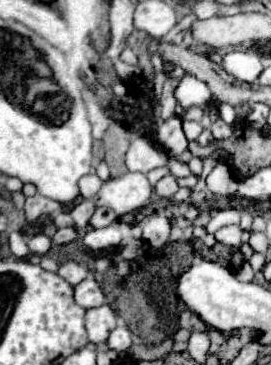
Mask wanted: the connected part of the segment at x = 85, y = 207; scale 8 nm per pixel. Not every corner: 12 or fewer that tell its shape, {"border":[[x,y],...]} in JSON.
{"border":[[78,201],[70,215],[74,225],[84,229],[96,205]]}

